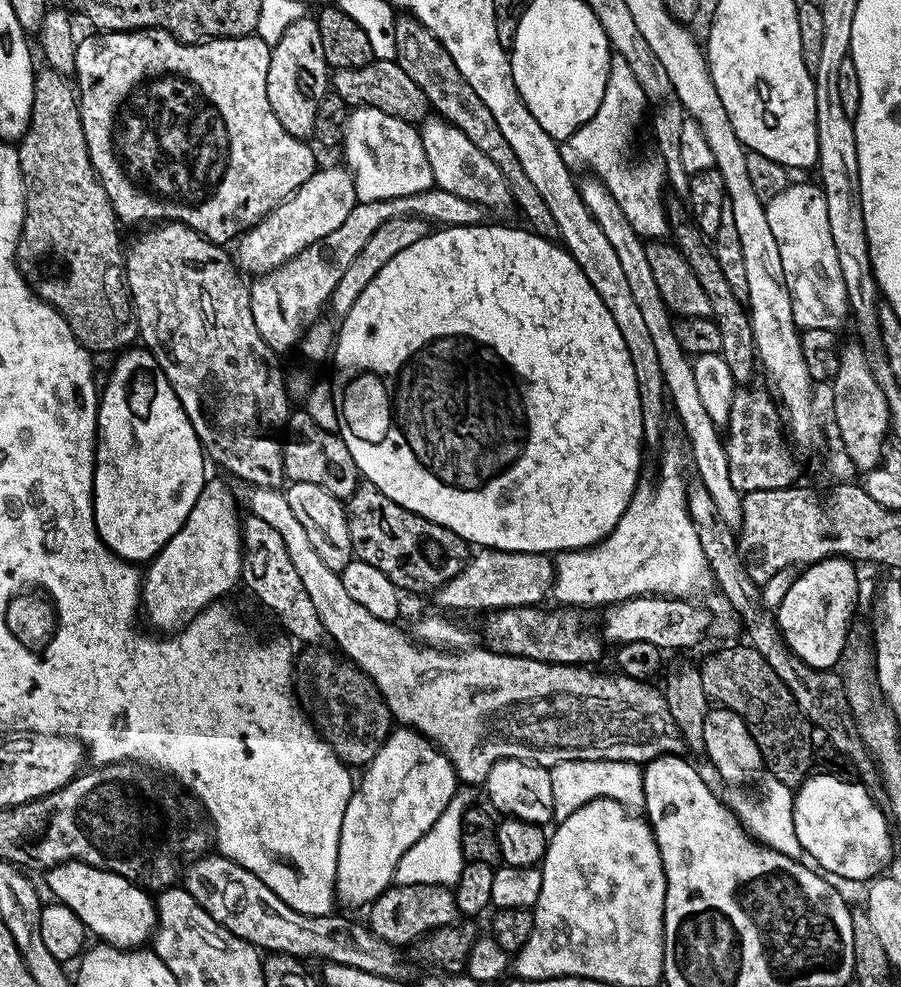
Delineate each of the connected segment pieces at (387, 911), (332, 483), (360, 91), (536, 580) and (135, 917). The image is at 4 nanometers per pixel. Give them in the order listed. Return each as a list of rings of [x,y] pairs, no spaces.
[[[401,884],[389,886],[367,909],[366,923],[378,938],[397,946],[415,945],[416,941],[435,928],[457,923],[461,915],[455,891],[446,884]]]
[[[304,410],[293,411],[288,417],[284,440],[284,475],[293,484],[314,482],[314,486],[322,486],[322,490],[334,494],[341,502],[347,501],[362,482],[358,466],[354,458],[350,458],[350,450],[346,450],[344,439],[332,428],[320,426]]]
[[[372,59],[366,66],[357,68],[337,68],[331,73],[330,88],[340,95],[348,106],[373,108],[386,114],[394,114],[409,122],[420,122],[429,115],[430,105],[426,94],[418,90],[418,85],[402,70],[395,60]]]
[[[480,548],[473,551],[468,558],[468,565],[457,574],[454,578],[450,578],[450,582],[446,582],[442,587],[435,589],[434,597],[436,596],[437,609],[448,610],[444,608],[461,608],[464,612],[484,612],[487,608],[491,610],[515,610],[517,608],[531,608],[533,606],[540,606],[544,599],[549,599],[552,582],[554,579],[554,560],[551,555],[543,552],[507,552],[506,550],[498,550],[497,548]]]
[[[71,860],[62,862],[58,866],[47,869],[48,888],[53,892],[55,899],[61,904],[70,906],[78,918],[82,918],[85,929],[92,932],[105,944],[111,944],[113,948],[139,949],[153,939],[156,930],[156,905],[153,897],[145,889],[141,888],[135,880],[127,880],[113,872],[98,870],[98,866],[90,866],[86,862]]]

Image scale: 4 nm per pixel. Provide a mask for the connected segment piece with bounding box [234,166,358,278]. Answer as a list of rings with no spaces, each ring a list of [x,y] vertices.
[[[321,167],[298,191],[293,192],[281,204],[277,204],[253,228],[248,229],[239,237],[238,243],[235,245],[235,247],[237,246],[236,256],[234,252],[234,260],[239,271],[244,274],[253,272],[252,276],[259,278],[283,268],[302,250],[309,248],[311,244],[319,242],[322,238],[326,238],[326,234],[334,234],[334,230],[338,230],[338,226],[342,226],[342,222],[346,222],[346,218],[350,218],[350,210],[354,210],[357,202],[356,181],[353,180],[352,173],[347,167]]]

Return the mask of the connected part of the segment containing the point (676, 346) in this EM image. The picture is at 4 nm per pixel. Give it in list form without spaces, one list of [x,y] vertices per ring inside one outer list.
[[[595,174],[579,177],[578,187],[582,202],[586,202],[586,210],[602,226],[602,234],[606,234],[610,246],[618,253],[618,259],[630,290],[634,293],[634,302],[638,302],[638,310],[642,310],[642,319],[650,330],[650,338],[654,341],[654,351],[658,354],[658,366],[662,366],[664,375],[664,387],[667,399],[676,407],[676,416],[684,427],[684,436],[692,447],[692,462],[696,466],[699,483],[714,498],[725,523],[736,526],[740,523],[740,501],[742,493],[730,482],[730,462],[726,458],[722,432],[718,425],[712,421],[710,414],[706,414],[702,407],[702,397],[698,395],[698,381],[694,378],[694,366],[688,353],[682,350],[682,346],[676,337],[676,326],[673,315],[668,311],[666,302],[658,290],[658,282],[654,282],[654,270],[650,270],[650,258],[645,241],[635,232],[634,227],[626,220],[622,207],[614,200],[613,194],[607,186]]]

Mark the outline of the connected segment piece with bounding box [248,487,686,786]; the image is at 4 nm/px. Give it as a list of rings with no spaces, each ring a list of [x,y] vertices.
[[[253,487],[249,492],[252,492],[248,496],[248,504],[252,507],[249,508],[251,515],[262,518],[262,522],[270,522],[270,526],[274,526],[274,530],[278,530],[278,534],[282,534],[282,542],[286,542],[286,554],[290,554],[290,562],[294,562],[294,570],[298,570],[298,578],[302,578],[302,586],[306,586],[306,594],[310,594],[310,598],[314,601],[314,607],[318,609],[318,618],[322,618],[322,626],[325,633],[337,645],[332,644],[373,680],[381,698],[383,698],[385,704],[388,705],[389,710],[392,712],[393,721],[397,725],[413,728],[415,732],[422,733],[441,752],[445,752],[448,755],[448,760],[454,766],[457,777],[463,783],[465,780],[468,784],[483,785],[484,779],[490,774],[490,766],[494,766],[494,762],[499,760],[526,760],[529,764],[543,764],[545,766],[551,766],[558,762],[570,762],[571,760],[629,760],[631,764],[640,766],[659,756],[670,756],[685,751],[686,746],[680,735],[680,730],[674,722],[674,714],[670,714],[668,697],[661,689],[659,692],[658,689],[651,688],[653,686],[651,683],[643,680],[632,680],[628,676],[619,674],[603,676],[600,672],[592,672],[596,670],[588,666],[550,664],[547,660],[532,660],[528,656],[514,656],[505,654],[500,650],[487,652],[484,648],[476,647],[473,647],[471,650],[430,648],[417,642],[409,633],[408,637],[402,629],[395,628],[397,626],[395,623],[382,618],[374,618],[374,614],[370,614],[370,610],[365,610],[359,602],[354,602],[354,598],[350,598],[350,594],[346,591],[346,586],[342,586],[340,573],[330,570],[330,566],[326,566],[326,562],[322,562],[322,558],[318,558],[314,546],[310,546],[310,537],[306,535],[305,528],[299,524],[298,518],[294,518],[294,513],[290,511],[290,502],[287,495],[278,488]]]

